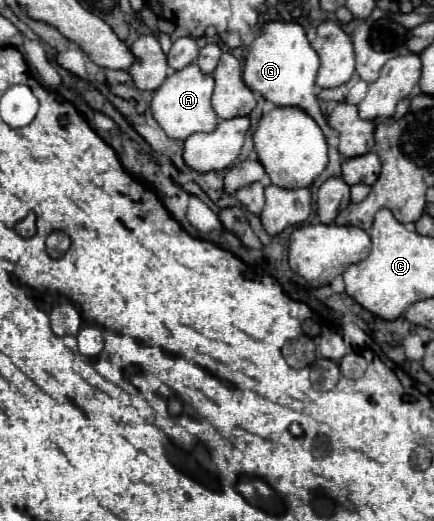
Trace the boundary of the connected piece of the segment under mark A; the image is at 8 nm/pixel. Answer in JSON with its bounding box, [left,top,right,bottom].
[151,63,219,139]

